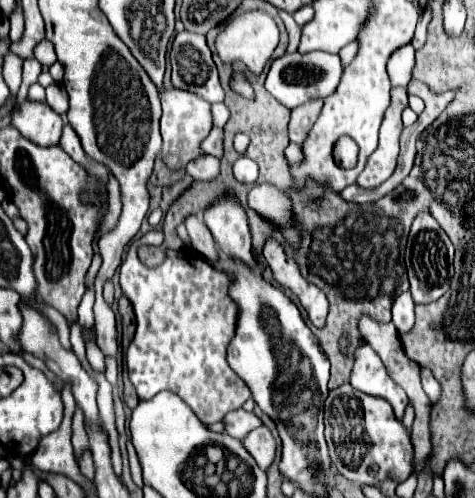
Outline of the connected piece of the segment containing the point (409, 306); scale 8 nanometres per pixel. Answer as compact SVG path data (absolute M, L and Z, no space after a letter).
M402 292L392 302L392 322L398 328L398 332L410 332L414 326L414 300L410 292Z

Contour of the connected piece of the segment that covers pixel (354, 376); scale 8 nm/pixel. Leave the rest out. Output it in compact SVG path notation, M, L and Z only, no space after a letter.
M362 344L356 350L356 364L350 374L350 384L364 394L380 396L380 398L388 400L394 408L394 416L398 420L402 420L404 410L408 406L406 392L402 392L402 388L398 388L398 384L394 384L394 380L388 376L382 360L370 348L370 344Z

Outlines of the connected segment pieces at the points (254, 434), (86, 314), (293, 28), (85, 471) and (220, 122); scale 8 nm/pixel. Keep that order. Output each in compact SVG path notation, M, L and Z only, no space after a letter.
M258 426L252 432L246 434L246 438L242 440L244 448L252 454L252 458L256 460L256 464L266 470L276 454L276 440L272 438L270 430L266 426Z
M88 290L78 306L78 324L92 332L94 330L94 312L92 312L92 306L94 306L94 290Z
M280 12L280 18L284 20L286 30L288 30L288 48L286 48L286 52L288 52L288 54L292 54L292 52L296 52L296 48L298 48L298 40L300 40L300 26L294 22L294 18L292 18L288 12Z
M90 450L82 452L82 456L78 458L78 468L80 468L80 474L82 474L84 478L88 478L90 482L94 480L94 462L92 462Z
M212 104L212 124L222 128L226 124L226 120L230 118L230 112L224 104Z

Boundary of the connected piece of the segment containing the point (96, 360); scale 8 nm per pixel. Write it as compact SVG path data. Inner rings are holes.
M90 334L88 340L86 340L86 358L88 358L90 366L94 366L96 370L102 370L104 372L104 354L98 348L96 340L94 340L94 334Z

